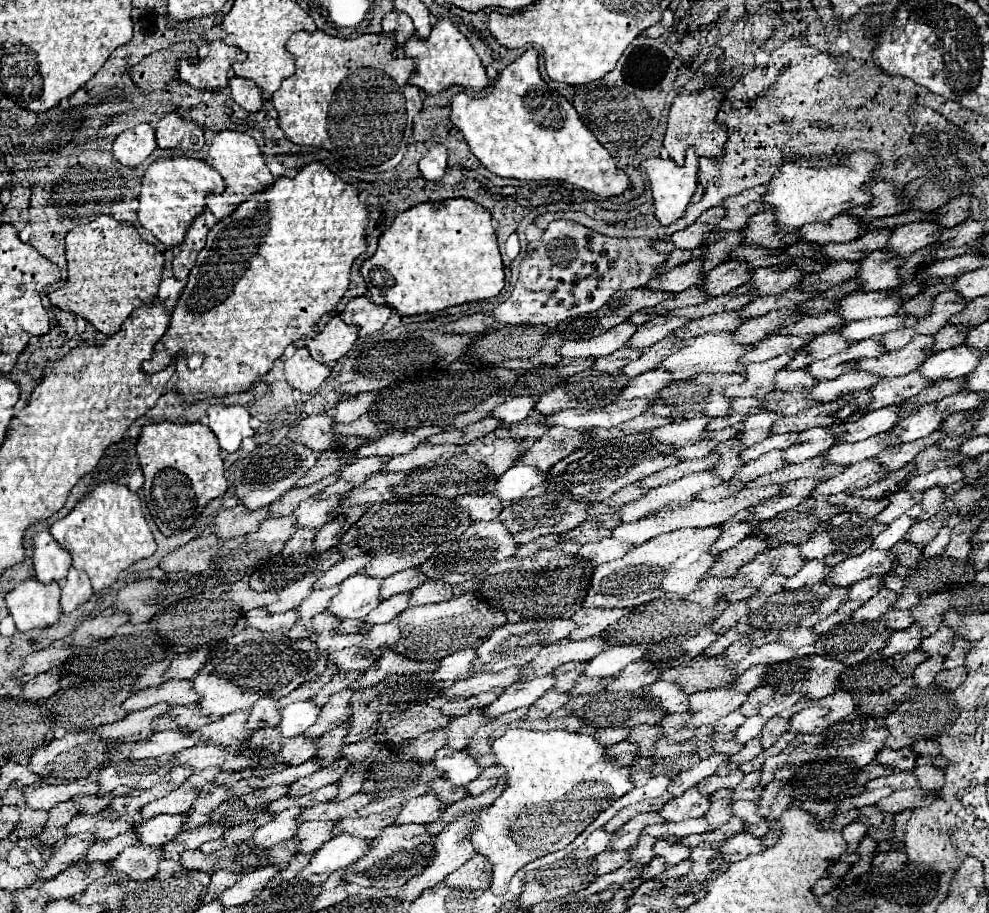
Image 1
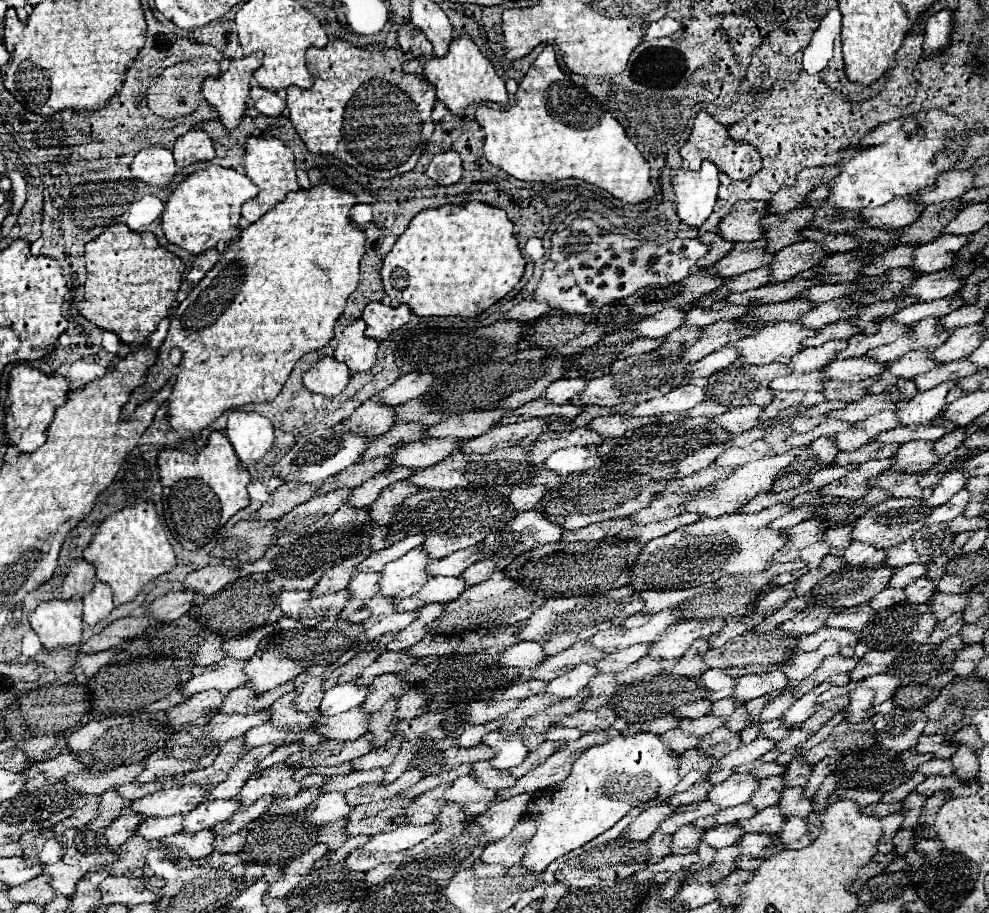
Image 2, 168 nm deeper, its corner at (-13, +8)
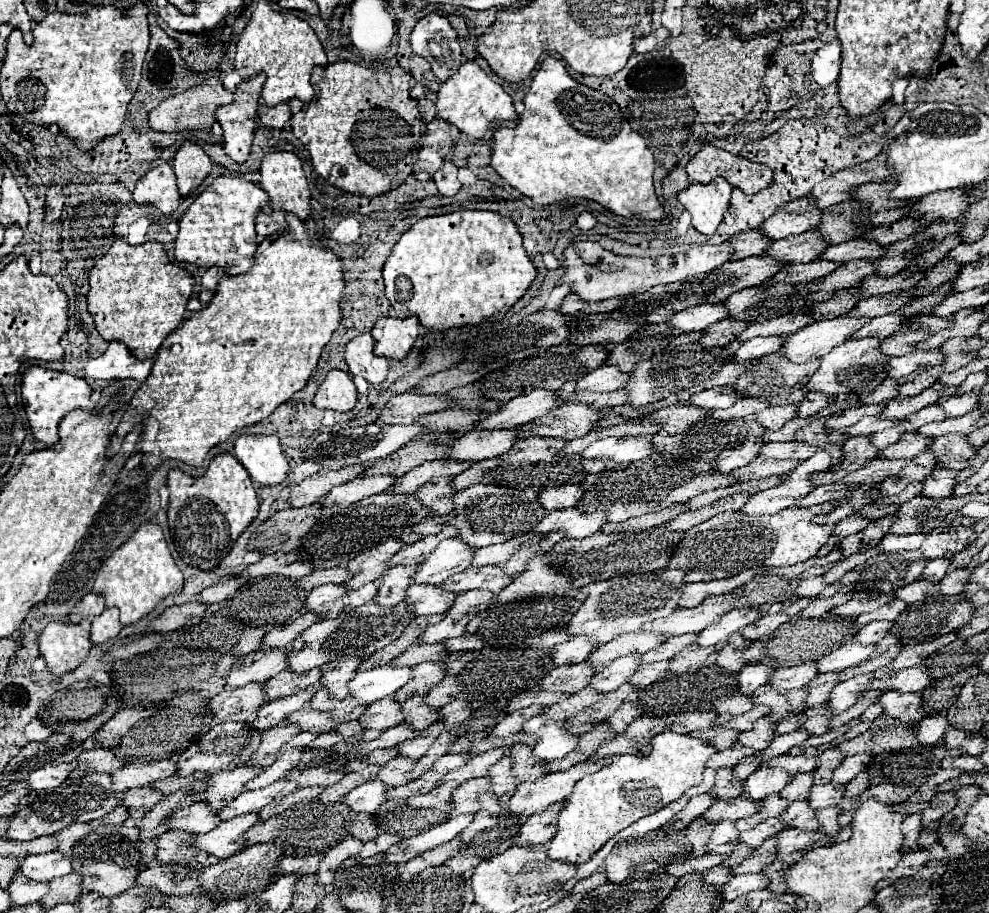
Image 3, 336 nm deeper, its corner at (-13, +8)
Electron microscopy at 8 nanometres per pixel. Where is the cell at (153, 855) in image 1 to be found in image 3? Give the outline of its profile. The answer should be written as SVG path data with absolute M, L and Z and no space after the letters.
M256 813L240 815L230 821L220 823L216 829L212 829L204 835L196 835L194 843L198 849L204 849L212 855L218 855L220 859L228 859L228 857L244 851L250 845L244 839L244 835L248 833L250 827L254 827L258 823L260 823L260 817Z

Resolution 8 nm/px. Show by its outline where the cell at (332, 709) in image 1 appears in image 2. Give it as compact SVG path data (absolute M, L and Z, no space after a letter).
M380 675L374 679L374 683L370 685L370 695L368 699L364 699L364 703L360 705L362 711L366 713L374 713L378 711L384 703L392 701L392 699L398 699L404 691L406 691L406 681L402 681L400 677L396 675Z

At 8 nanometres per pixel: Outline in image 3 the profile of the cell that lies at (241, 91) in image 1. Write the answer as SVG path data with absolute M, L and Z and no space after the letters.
M280 103L278 107L258 107L258 117L264 127L268 129L284 129L288 119L290 119L290 107L286 103Z

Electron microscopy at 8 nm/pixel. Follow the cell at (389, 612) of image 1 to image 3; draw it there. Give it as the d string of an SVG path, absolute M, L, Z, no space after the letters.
M486 565L486 567L470 567L462 573L456 573L448 581L444 581L444 585L448 587L448 591L456 593L464 593L470 589L486 589L498 593L506 585L510 585L514 577L516 575L506 575L498 565Z

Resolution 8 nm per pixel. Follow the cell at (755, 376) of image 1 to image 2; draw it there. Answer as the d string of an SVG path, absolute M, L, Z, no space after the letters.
M828 341L820 347L806 347L790 359L788 367L790 373L784 377L776 377L770 381L772 391L822 391L824 377L820 375L820 369L828 365L838 351L846 347L844 341Z

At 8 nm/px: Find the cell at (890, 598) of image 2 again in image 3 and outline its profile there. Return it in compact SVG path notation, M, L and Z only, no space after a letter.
M920 579L920 581L914 581L908 587L896 591L896 595L898 595L898 599L904 599L908 605L912 605L912 603L924 601L930 595L940 595L940 593L938 593L938 589L936 589L934 583Z

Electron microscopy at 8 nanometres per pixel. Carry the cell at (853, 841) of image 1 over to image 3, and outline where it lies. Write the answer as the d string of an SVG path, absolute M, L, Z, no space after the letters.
M914 813L914 815L908 815L902 823L902 831L904 831L904 849L918 849L918 837L920 837L920 831L922 831L922 815L920 813Z

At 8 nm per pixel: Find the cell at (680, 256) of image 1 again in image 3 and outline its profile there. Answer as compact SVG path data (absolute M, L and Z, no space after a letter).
M746 229L746 231L738 233L738 235L734 235L730 239L730 243L734 243L734 249L736 249L734 257L738 257L738 259L752 257L752 255L764 255L768 251L768 247L772 245L770 237L762 235L756 229Z

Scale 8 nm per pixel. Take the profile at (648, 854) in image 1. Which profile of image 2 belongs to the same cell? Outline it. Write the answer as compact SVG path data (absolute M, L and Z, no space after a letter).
M684 825L672 835L672 852L675 854L689 854L696 849L700 841L702 829L696 829L692 825Z

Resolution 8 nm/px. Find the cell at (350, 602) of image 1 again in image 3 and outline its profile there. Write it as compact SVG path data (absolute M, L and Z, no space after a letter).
M458 537L456 539L444 539L434 553L418 565L416 573L416 583L434 583L440 585L444 583L450 575L462 573L472 565L472 557L476 553L476 547L462 543Z

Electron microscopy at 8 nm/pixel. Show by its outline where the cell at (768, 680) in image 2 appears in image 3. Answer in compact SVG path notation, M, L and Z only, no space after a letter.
M800 663L796 667L778 669L768 683L768 687L774 687L774 691L790 691L808 685L812 679L818 677L818 665L812 663Z

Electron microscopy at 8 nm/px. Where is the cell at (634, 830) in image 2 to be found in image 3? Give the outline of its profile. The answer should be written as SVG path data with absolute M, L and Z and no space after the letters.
M704 793L704 795L692 797L690 803L686 805L686 809L680 811L680 813L674 817L674 821L682 821L682 819L690 819L690 821L694 821L694 819L702 817L714 801L716 801L716 797L710 797L710 793Z

